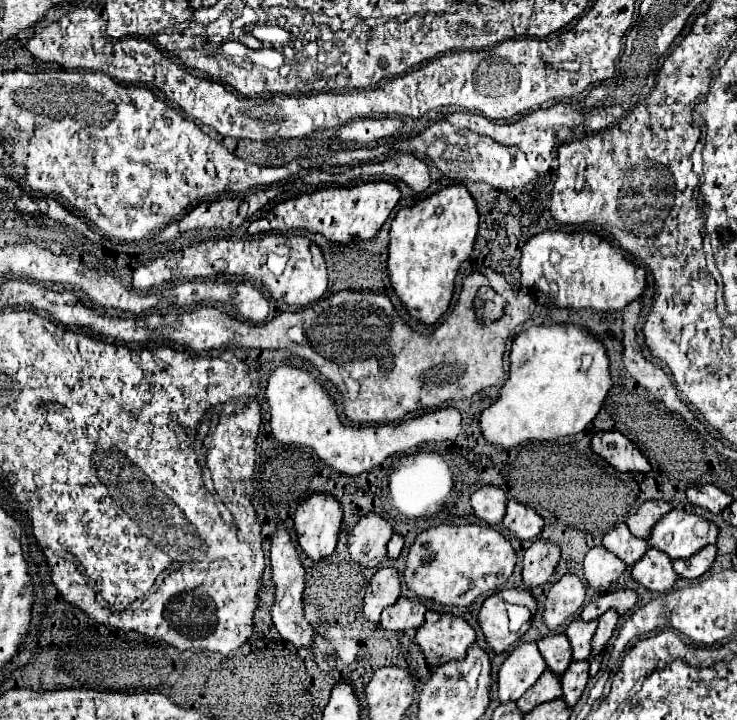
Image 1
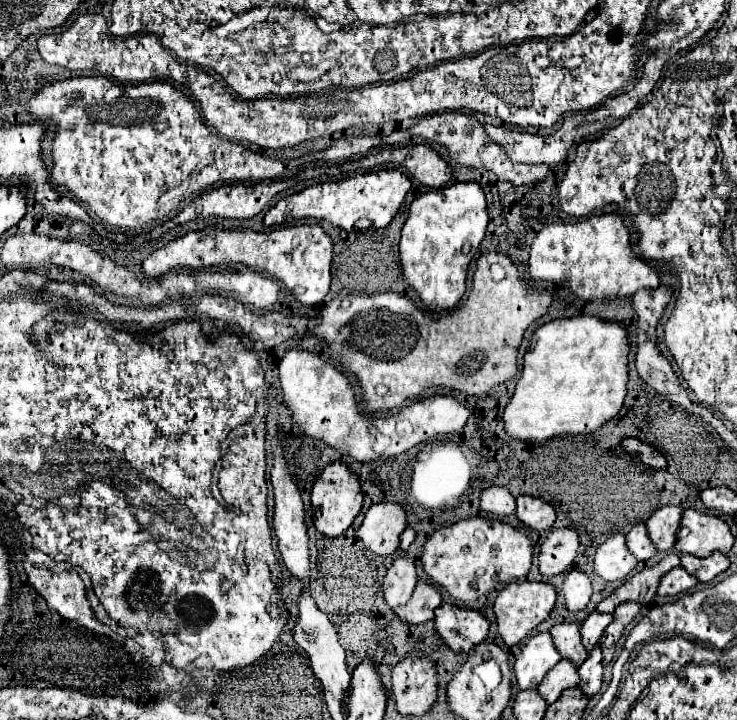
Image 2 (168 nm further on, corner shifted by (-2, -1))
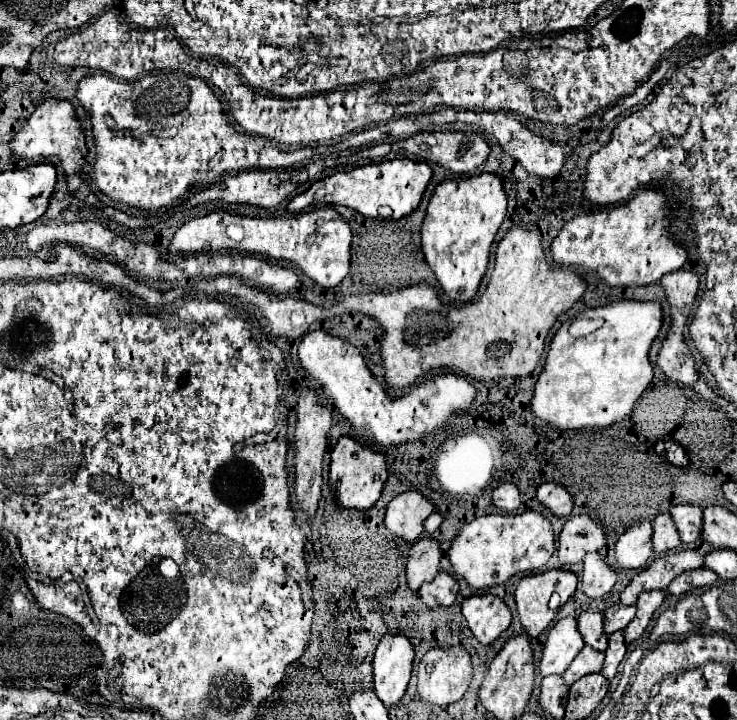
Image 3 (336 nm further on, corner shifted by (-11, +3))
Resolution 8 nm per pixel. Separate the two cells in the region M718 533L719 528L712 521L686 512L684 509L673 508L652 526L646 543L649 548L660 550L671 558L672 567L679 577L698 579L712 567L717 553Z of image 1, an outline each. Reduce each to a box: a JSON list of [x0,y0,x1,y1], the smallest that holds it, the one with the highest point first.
[[647,509,719,560],[671,545,716,579]]

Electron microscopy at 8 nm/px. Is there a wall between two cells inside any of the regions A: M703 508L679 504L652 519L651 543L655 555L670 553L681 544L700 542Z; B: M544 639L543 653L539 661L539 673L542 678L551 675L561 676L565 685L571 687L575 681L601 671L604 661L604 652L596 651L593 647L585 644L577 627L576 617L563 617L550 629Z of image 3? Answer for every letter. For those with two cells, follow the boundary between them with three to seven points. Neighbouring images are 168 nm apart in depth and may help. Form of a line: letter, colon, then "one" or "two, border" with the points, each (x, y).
A: two, border (668, 511), (678, 533), (679, 540), (682, 543)
B: two, border (586, 644), (578, 651), (561, 675)

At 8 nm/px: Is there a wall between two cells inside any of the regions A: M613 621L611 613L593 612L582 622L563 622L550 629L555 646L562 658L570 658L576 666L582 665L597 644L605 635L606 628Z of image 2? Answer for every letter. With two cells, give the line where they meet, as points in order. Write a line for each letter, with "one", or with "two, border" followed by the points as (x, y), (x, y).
A: two, border (581, 622), (579, 633), (582, 644), (590, 652)

